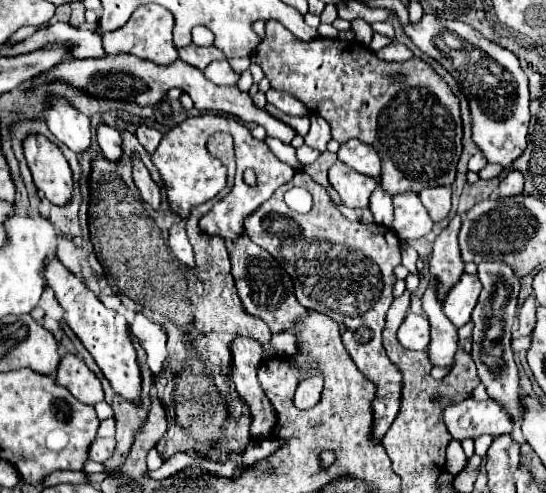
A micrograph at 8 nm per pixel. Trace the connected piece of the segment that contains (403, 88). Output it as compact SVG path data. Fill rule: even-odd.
M266 21L266 37L256 47L250 61L262 67L272 89L294 95L304 105L308 105L312 113L324 117L332 127L332 139L336 139L338 143L346 143L348 139L370 143L382 161L380 187L390 197L396 197L400 193L420 193L420 189L428 187L452 185L456 177L456 163L462 153L460 107L458 97L454 97L446 81L438 73L434 73L428 63L416 57L402 63L380 61L358 41L324 37L300 41L292 33L288 33L288 29L280 25L280 21ZM390 73L404 73L406 79L402 83L394 83L388 79Z

